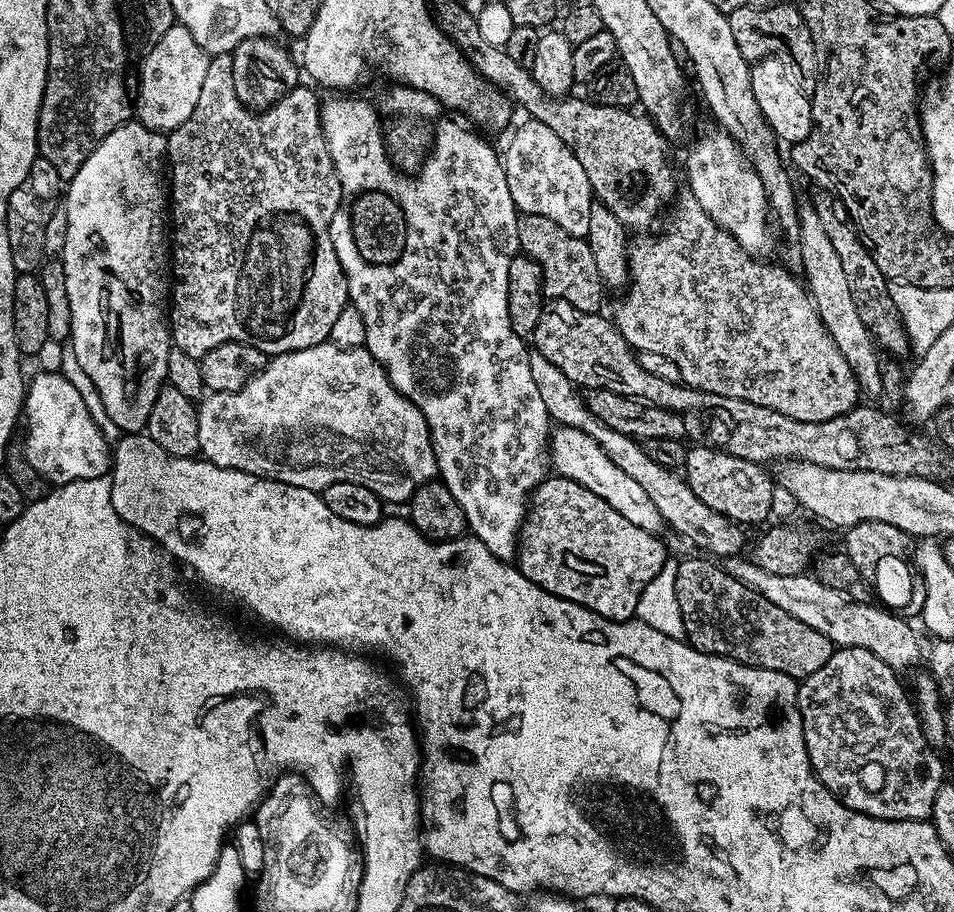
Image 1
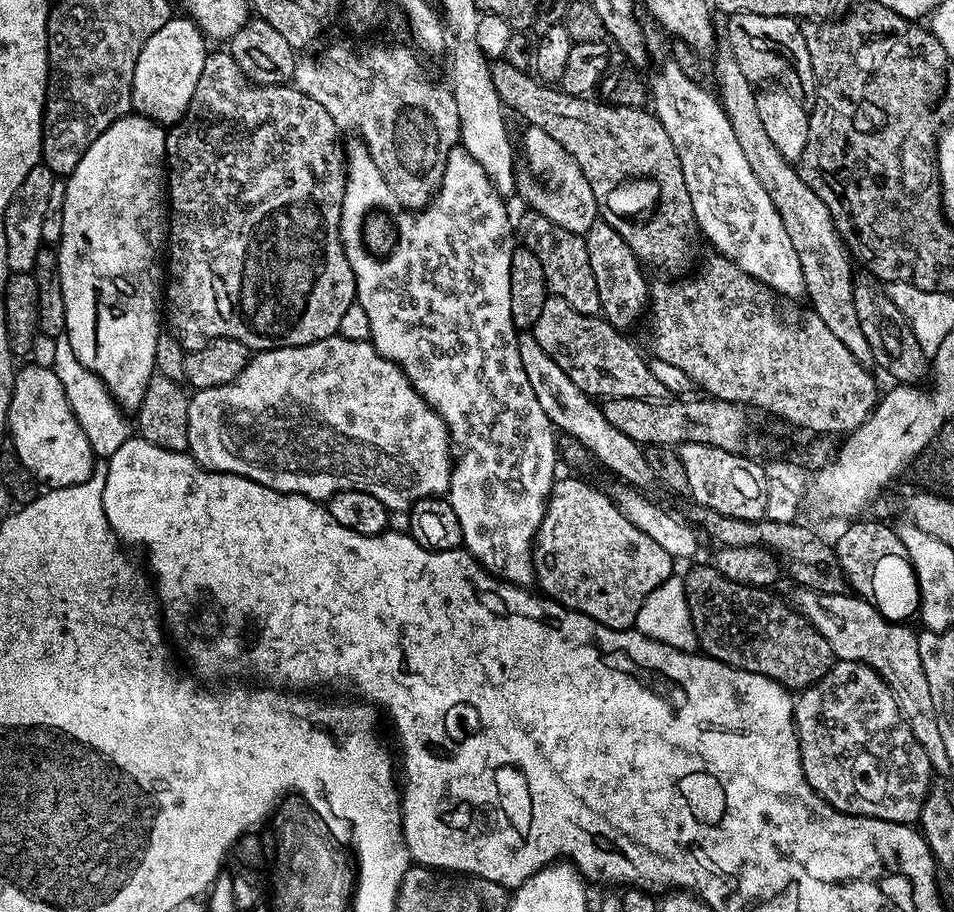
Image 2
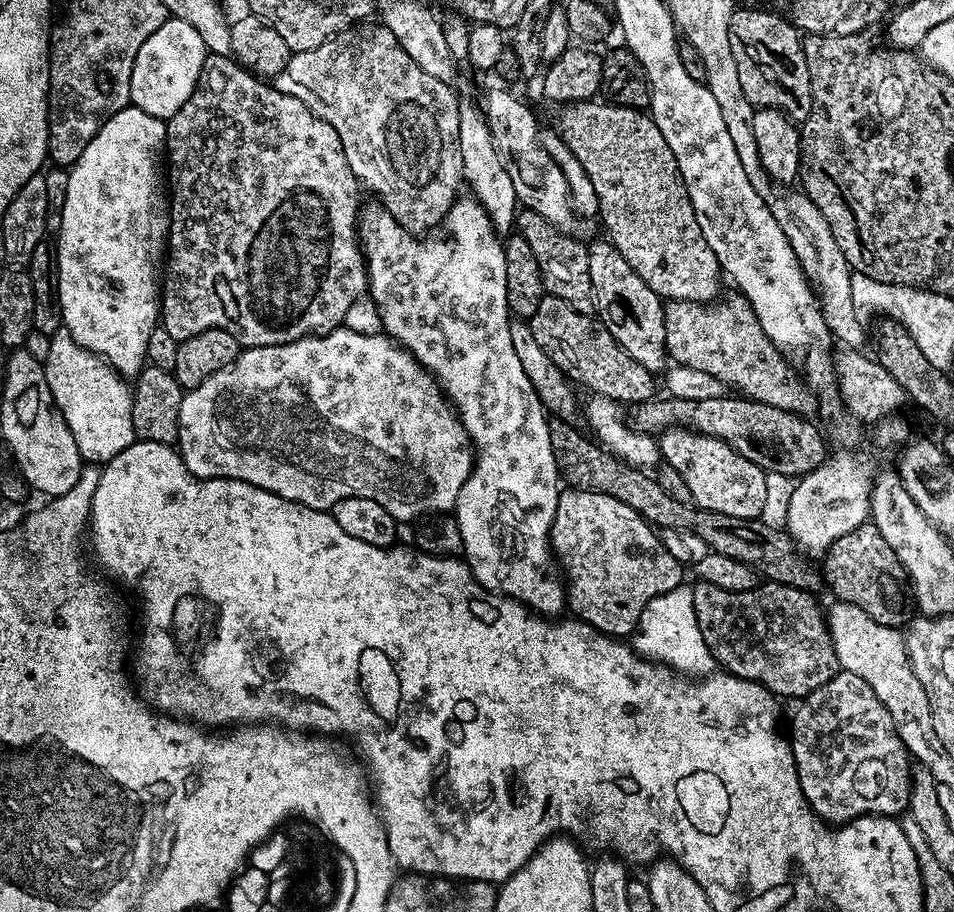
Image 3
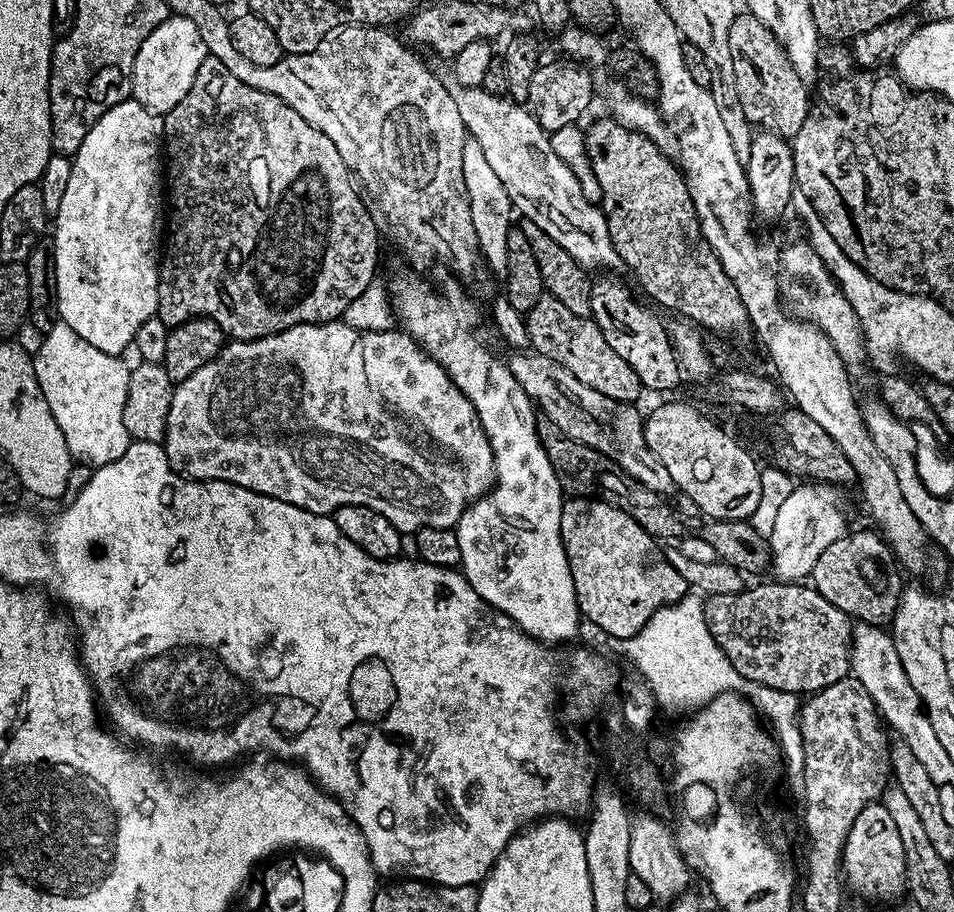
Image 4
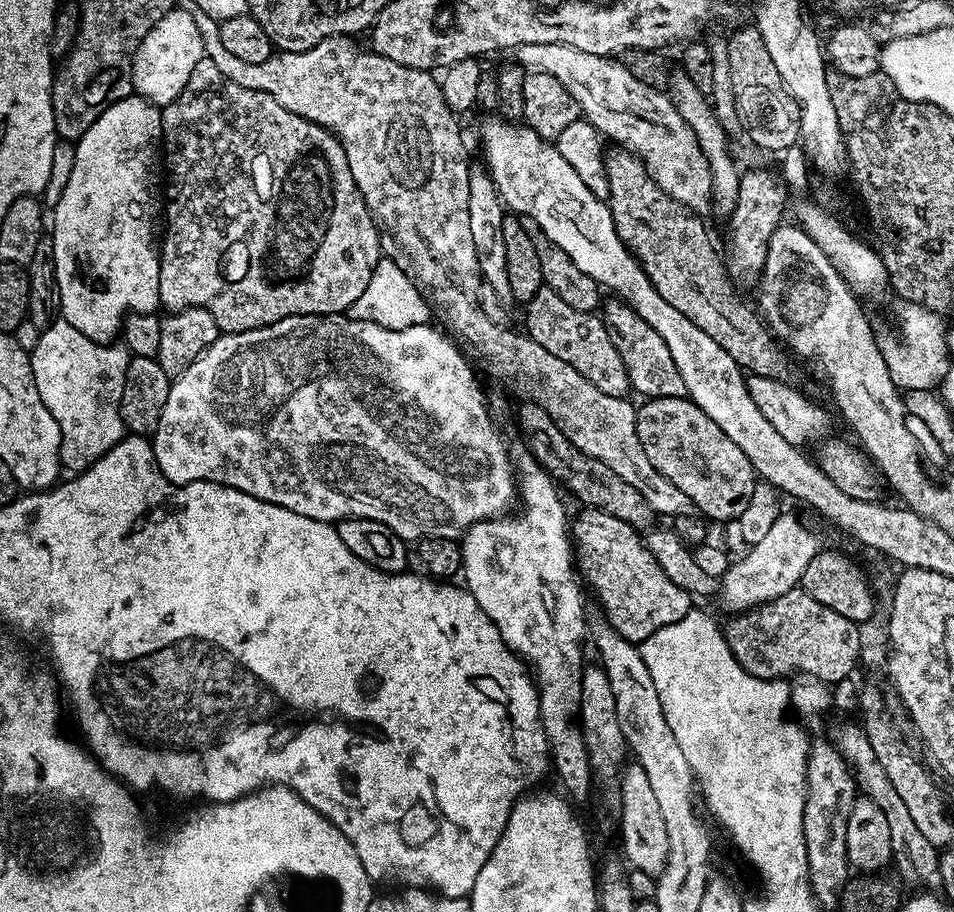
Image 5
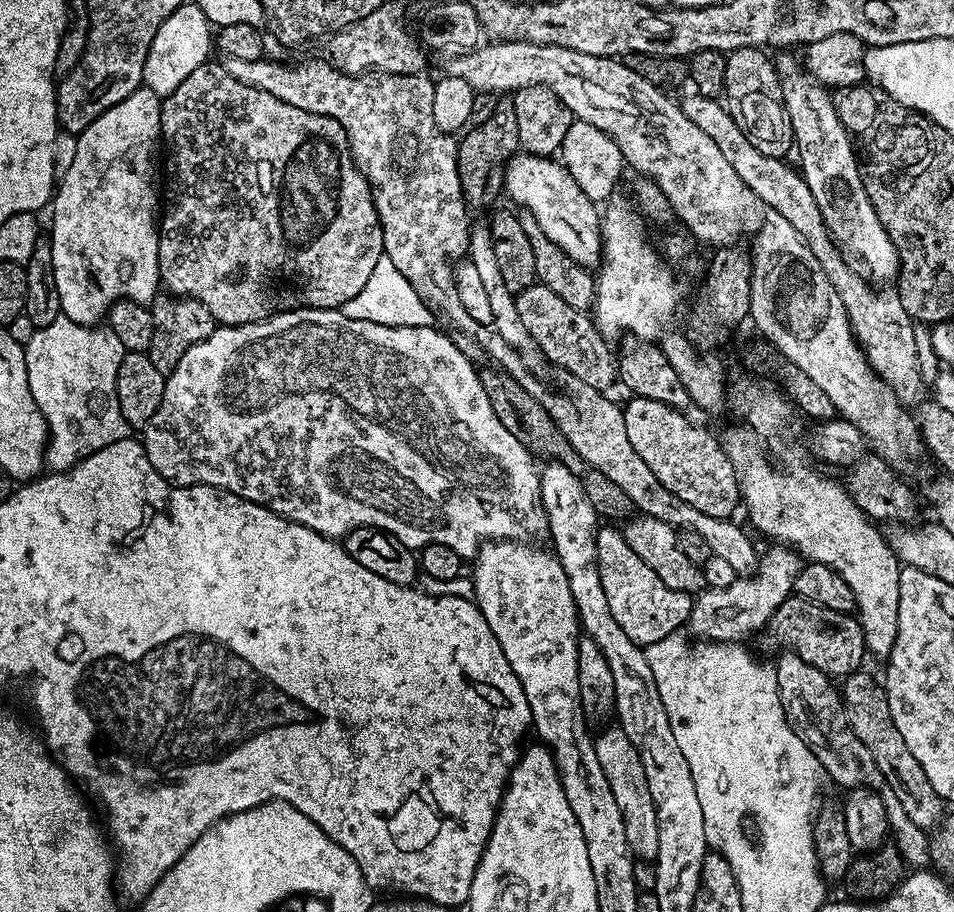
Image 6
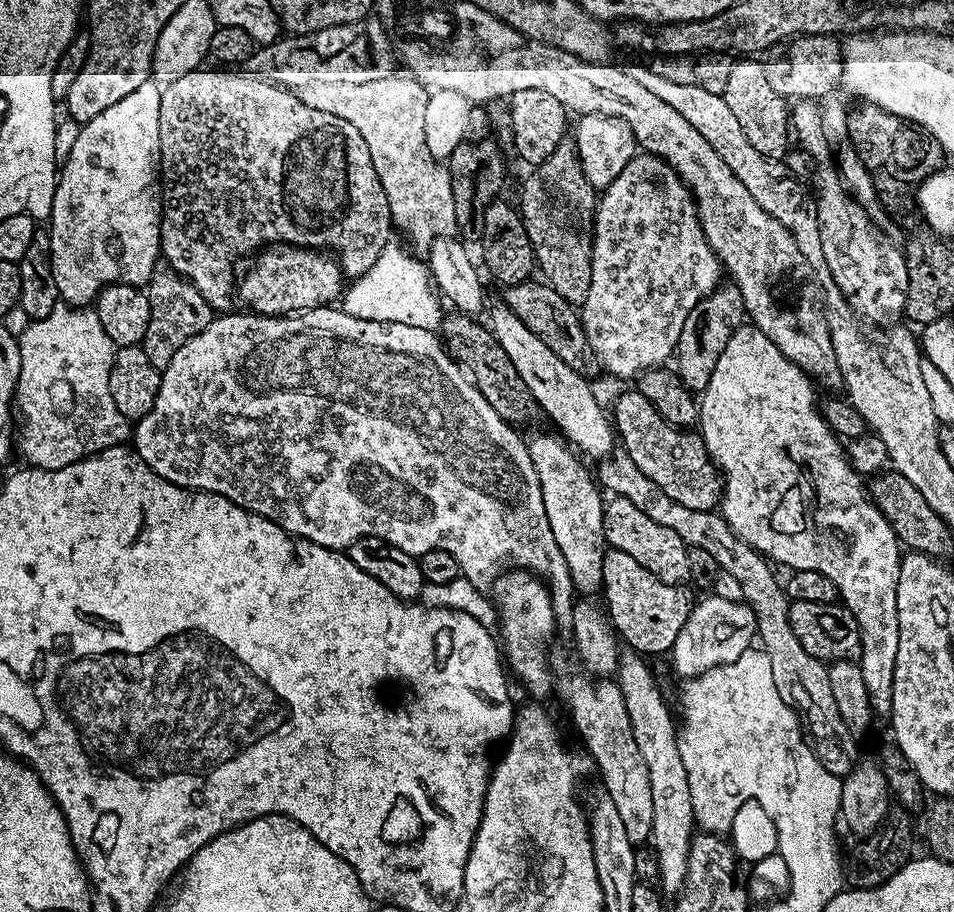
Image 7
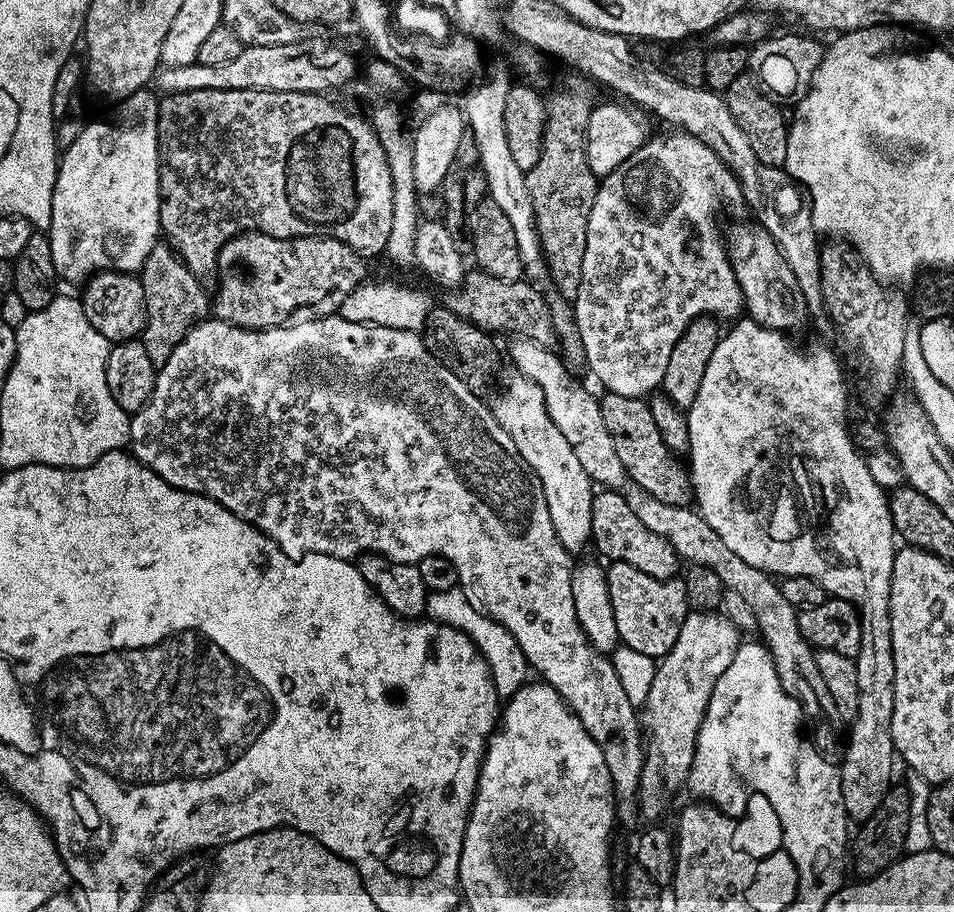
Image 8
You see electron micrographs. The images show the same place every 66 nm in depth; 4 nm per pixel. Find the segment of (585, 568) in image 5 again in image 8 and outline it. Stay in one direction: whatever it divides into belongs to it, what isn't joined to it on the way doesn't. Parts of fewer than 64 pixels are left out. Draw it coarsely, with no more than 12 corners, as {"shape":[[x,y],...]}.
{"shape":[[606,571],[620,644],[662,658],[690,611],[683,579]]}

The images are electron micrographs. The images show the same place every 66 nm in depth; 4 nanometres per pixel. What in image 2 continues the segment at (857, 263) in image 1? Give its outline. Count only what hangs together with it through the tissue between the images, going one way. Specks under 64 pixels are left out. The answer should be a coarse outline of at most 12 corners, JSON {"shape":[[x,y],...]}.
{"shape":[[871,274],[852,282],[872,364],[896,384],[929,375],[910,322]]}

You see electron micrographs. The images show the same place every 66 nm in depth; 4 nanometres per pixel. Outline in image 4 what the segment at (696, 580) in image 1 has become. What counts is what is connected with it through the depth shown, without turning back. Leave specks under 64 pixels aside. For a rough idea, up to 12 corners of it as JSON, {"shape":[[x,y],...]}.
{"shape":[[804,582],[704,601],[752,686],[811,694],[852,667],[849,616]]}

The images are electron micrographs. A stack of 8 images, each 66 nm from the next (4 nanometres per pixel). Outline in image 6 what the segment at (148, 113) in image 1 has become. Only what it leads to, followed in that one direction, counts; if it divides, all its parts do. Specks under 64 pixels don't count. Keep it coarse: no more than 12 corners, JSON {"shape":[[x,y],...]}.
{"shape":[[180,3],[158,26],[143,87],[170,95],[214,52],[213,25]]}

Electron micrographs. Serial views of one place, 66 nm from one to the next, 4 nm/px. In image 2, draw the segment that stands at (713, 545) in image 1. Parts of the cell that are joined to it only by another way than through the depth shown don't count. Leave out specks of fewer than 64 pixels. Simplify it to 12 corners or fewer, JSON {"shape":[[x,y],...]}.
{"shape":[[531,331],[517,335],[552,426],[627,485],[655,481],[643,447],[606,421]]}

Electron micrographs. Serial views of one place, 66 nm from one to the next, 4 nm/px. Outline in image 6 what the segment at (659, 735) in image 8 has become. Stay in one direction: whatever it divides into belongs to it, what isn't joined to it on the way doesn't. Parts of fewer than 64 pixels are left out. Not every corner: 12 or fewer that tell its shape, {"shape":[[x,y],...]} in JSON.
{"shape":[[772,546],[753,580],[705,587],[691,635],[740,642],[793,595],[802,560]]}

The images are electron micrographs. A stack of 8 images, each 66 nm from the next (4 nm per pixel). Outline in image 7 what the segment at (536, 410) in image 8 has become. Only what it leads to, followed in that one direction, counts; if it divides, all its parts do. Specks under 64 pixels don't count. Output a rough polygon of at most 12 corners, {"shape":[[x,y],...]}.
{"shape":[[557,435],[526,445],[581,597],[603,589],[601,489]]}

